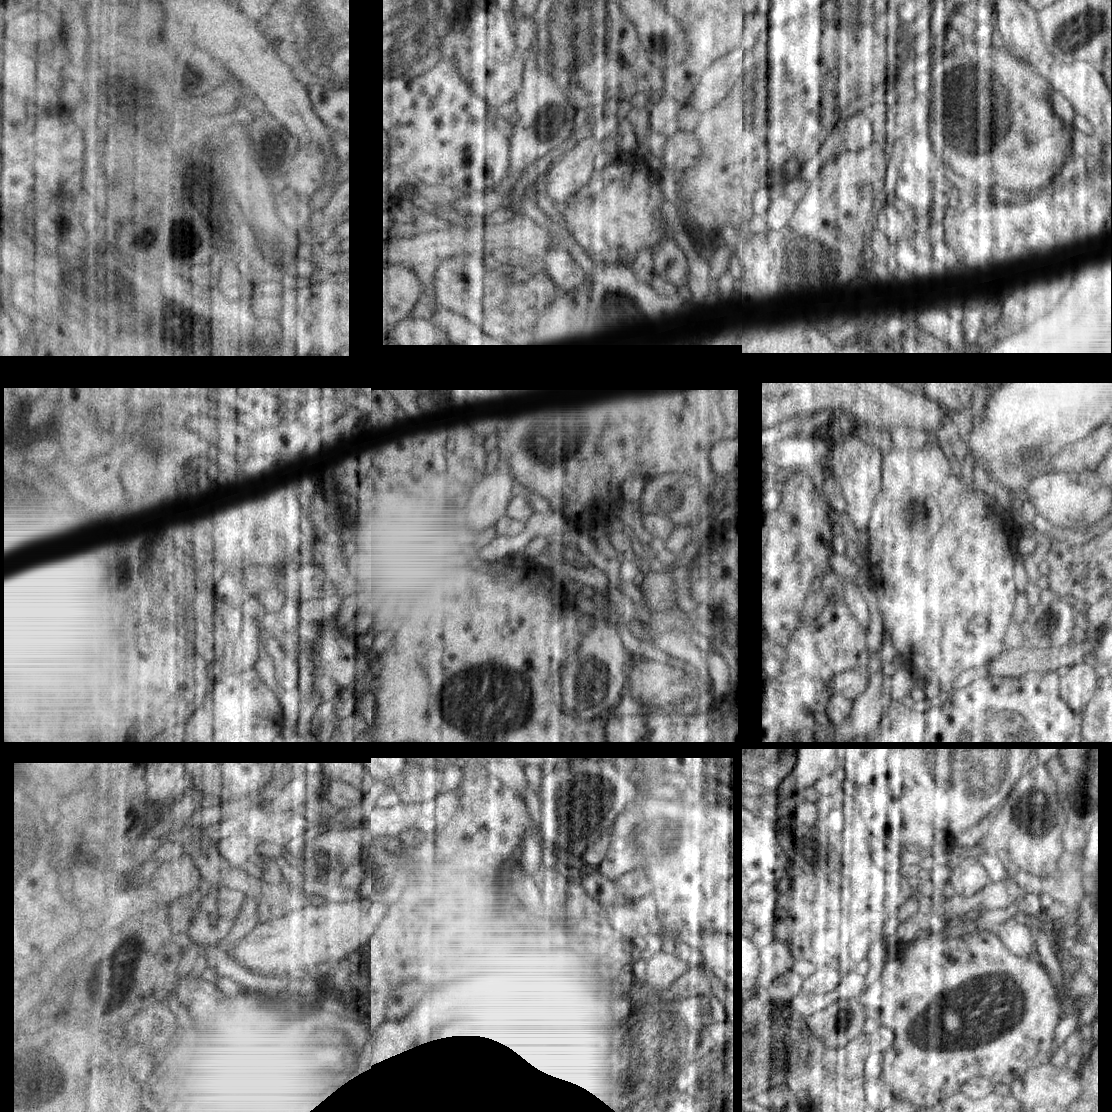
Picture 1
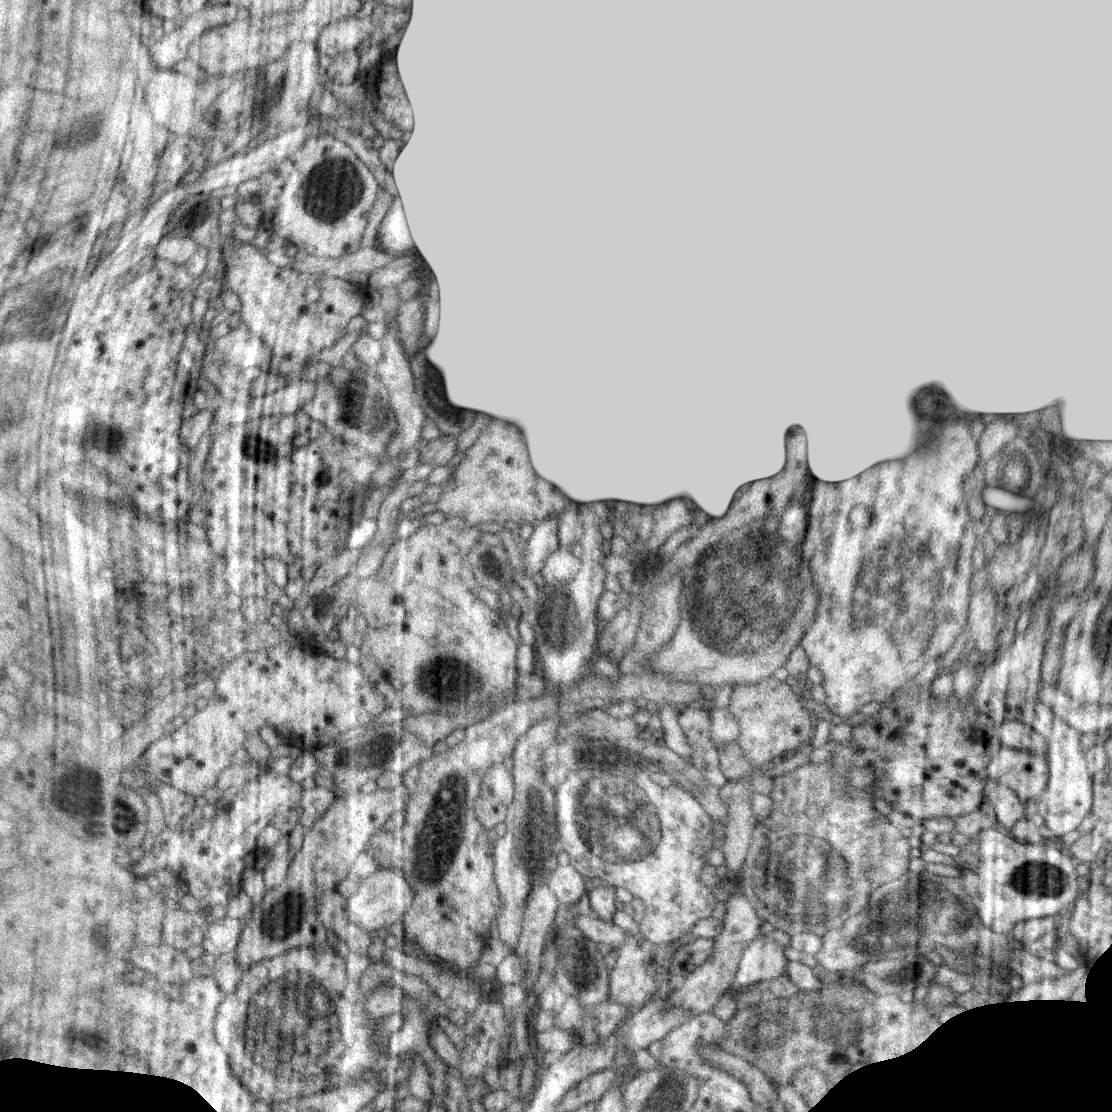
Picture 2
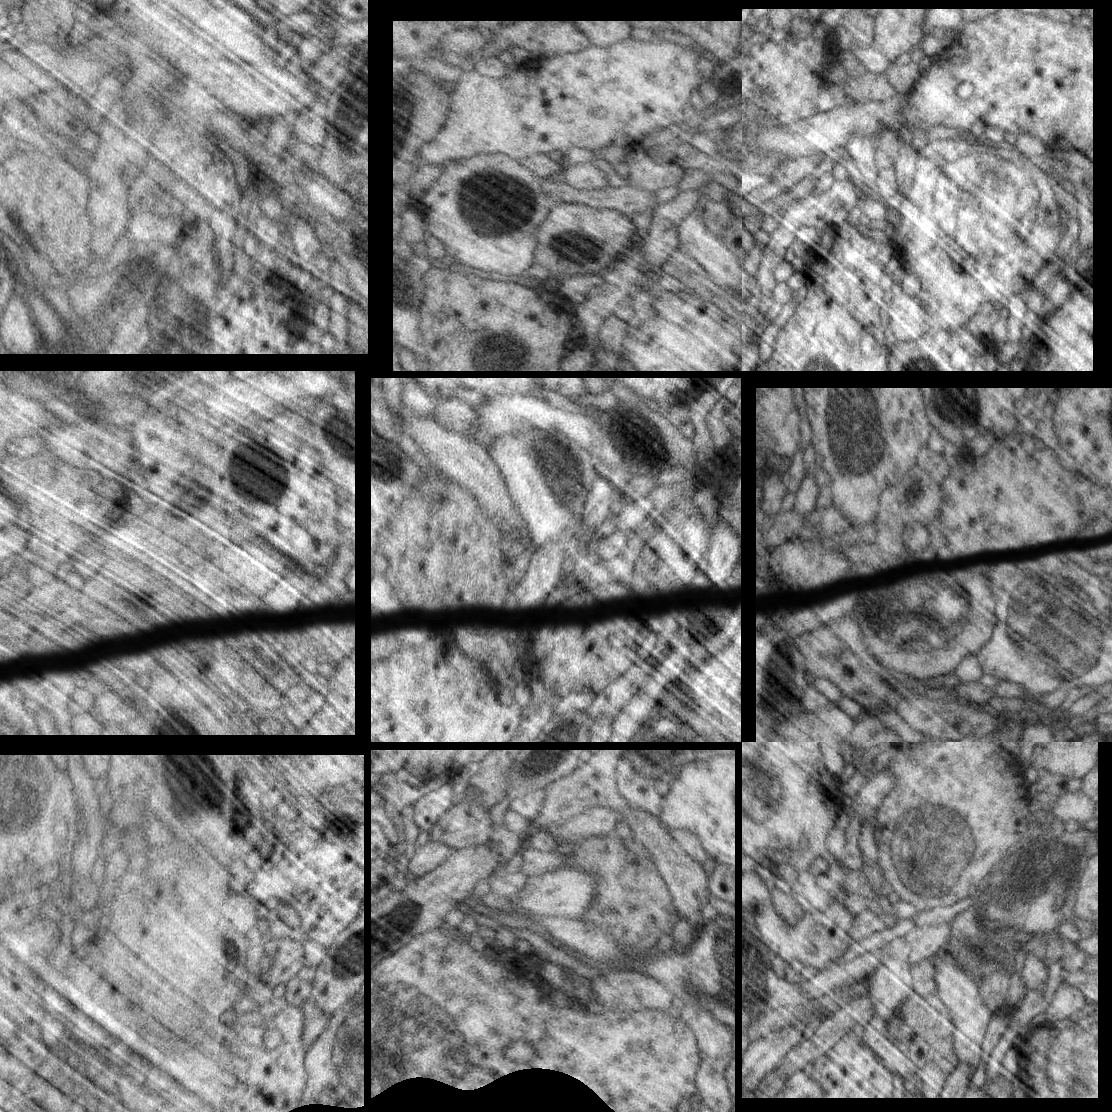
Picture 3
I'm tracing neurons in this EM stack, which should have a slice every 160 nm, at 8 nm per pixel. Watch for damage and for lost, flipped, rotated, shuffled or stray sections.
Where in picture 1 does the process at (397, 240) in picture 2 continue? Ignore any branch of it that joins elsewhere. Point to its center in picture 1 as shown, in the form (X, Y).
(621, 210)

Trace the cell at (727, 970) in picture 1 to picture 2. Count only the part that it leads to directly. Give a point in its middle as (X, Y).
(765, 962)

